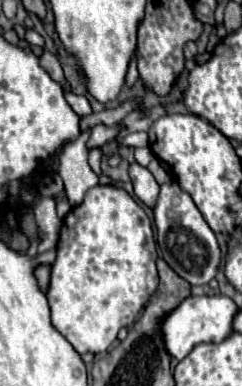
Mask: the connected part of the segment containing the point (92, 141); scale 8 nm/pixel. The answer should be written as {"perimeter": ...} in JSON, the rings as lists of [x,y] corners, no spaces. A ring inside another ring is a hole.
{"perimeter":[[[98,125],[96,129],[92,129],[91,131],[91,135],[87,142],[87,148],[101,147],[106,141],[114,139],[116,133],[118,133],[116,127],[104,127],[104,125]]]}

